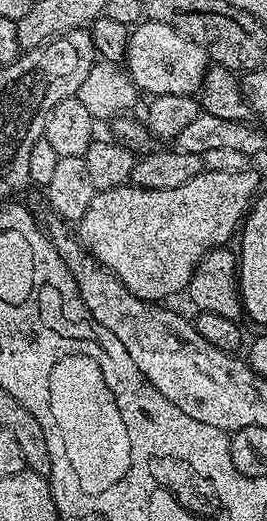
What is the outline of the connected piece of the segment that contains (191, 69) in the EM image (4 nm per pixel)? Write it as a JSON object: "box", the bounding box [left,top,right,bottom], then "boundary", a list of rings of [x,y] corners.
{"box":[127,19,211,97],"boundary":[[[146,19],[129,32],[127,71],[129,77],[137,83],[138,89],[142,93],[149,92],[150,97],[162,96],[163,94],[193,96],[200,93],[205,71],[210,66],[211,61],[203,50],[203,46],[195,46],[195,42],[191,42],[191,38],[183,38],[183,34],[179,34],[179,30],[175,30],[171,26],[163,26],[163,22]]]}

